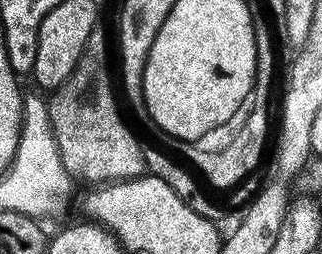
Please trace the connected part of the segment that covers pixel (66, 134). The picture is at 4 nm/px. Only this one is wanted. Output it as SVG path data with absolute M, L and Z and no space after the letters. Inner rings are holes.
M102 26L92 29L84 53L77 61L71 75L64 84L54 90L47 99L47 109L54 139L64 169L74 180L89 181L91 185L134 179L146 172L144 148L140 146L132 131L127 127L117 107L107 67L107 39Z

